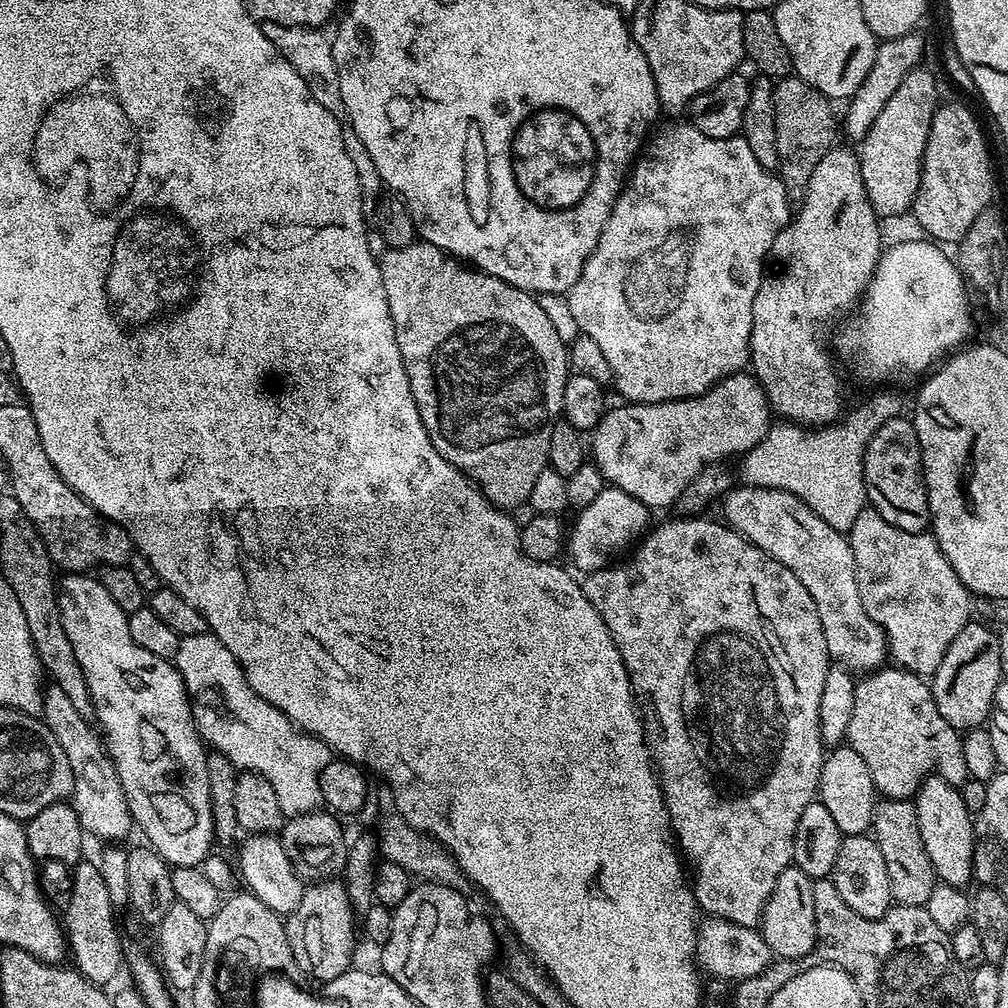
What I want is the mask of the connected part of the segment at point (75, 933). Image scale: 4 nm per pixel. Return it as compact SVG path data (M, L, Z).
M88 858L81 859L71 869L72 891L66 897L68 909L62 912L62 923L68 937L68 950L71 963L77 972L82 973L92 984L101 986L107 985L107 980L115 978L122 972L122 948L120 952L120 932L116 929L115 916L118 916L117 909L113 908L110 902L110 890L106 887L106 878L102 878L102 870L99 863L88 861Z

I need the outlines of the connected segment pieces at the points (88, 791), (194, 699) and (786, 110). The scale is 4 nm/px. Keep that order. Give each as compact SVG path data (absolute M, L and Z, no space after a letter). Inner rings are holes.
M54 683L44 688L44 711L42 719L48 729L58 738L58 746L70 761L70 771L74 773L74 790L70 803L78 814L80 825L89 837L97 836L104 842L120 842L128 831L133 831L132 807L126 802L122 782L118 782L116 767L108 757L103 739L97 729L86 718L82 718L66 698L66 693Z
M211 632L183 637L174 663L188 691L188 699L192 702L192 717L205 745L211 751L226 754L226 758L230 758L230 762L238 770L260 772L262 778L266 778L266 782L274 786L274 794L278 794L278 806L282 806L285 817L306 816L317 811L322 804L320 775L334 759L334 753L328 744L308 732L300 731L290 722L290 718L286 718L286 714L282 714L282 710L270 706L266 698L259 696L244 676L242 666L236 661L234 654L230 654L230 650L226 650L226 646L222 646L222 642Z
M795 74L781 79L773 87L772 97L776 115L776 145L780 151L778 175L785 190L800 198L810 182L810 174L814 174L814 166L818 166L818 162L822 162L837 143L838 116L832 113L833 101Z

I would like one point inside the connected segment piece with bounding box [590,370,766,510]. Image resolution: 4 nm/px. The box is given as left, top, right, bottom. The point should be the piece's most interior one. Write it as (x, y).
(652, 451)

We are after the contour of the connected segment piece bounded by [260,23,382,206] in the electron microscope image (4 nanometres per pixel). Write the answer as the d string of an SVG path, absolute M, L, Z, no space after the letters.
M261 23L260 29L262 34L266 34L266 38L270 38L270 42L274 42L274 46L282 54L282 58L286 58L286 62L290 62L290 66L294 66L294 70L298 70L298 74L308 84L310 94L314 94L314 98L318 102L322 102L322 106L326 106L326 110L330 110L330 114L334 114L334 118L340 120L342 142L346 142L346 154L350 154L350 162L354 162L354 170L358 170L358 182L362 186L365 205L375 205L381 195L382 181L369 152L366 151L366 146L362 146L358 134L354 134L354 126L350 122L350 118L344 114L342 90L338 86L338 74L334 66L332 36L324 28L287 28L281 24Z

